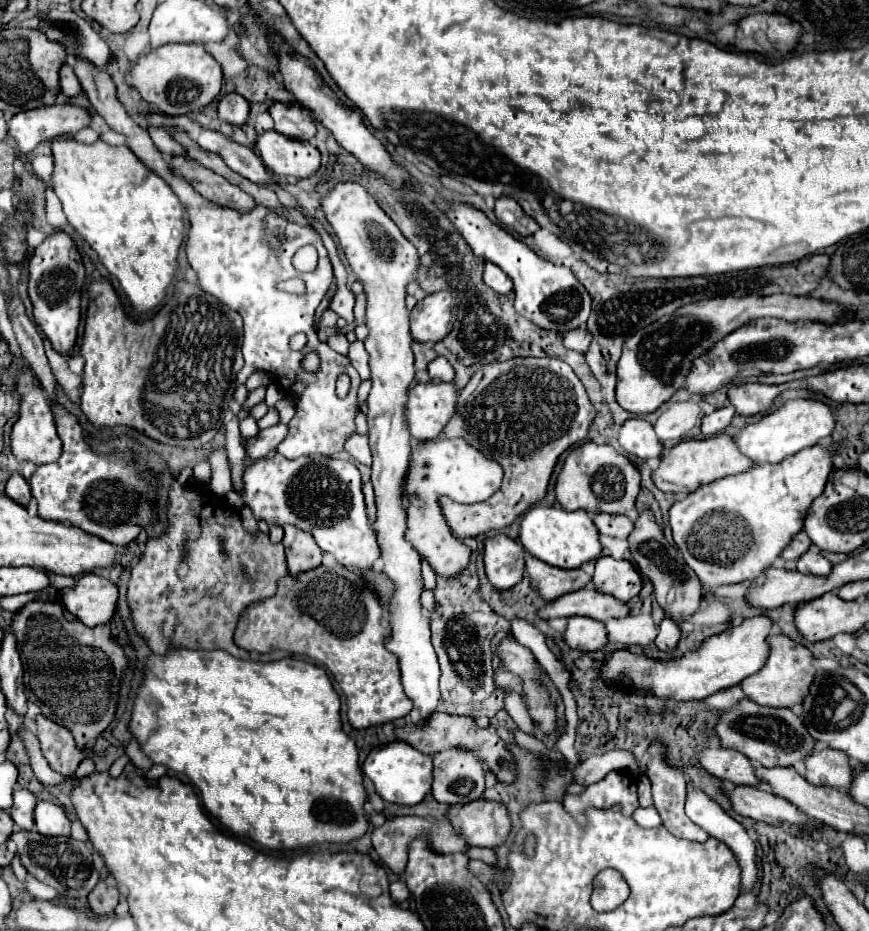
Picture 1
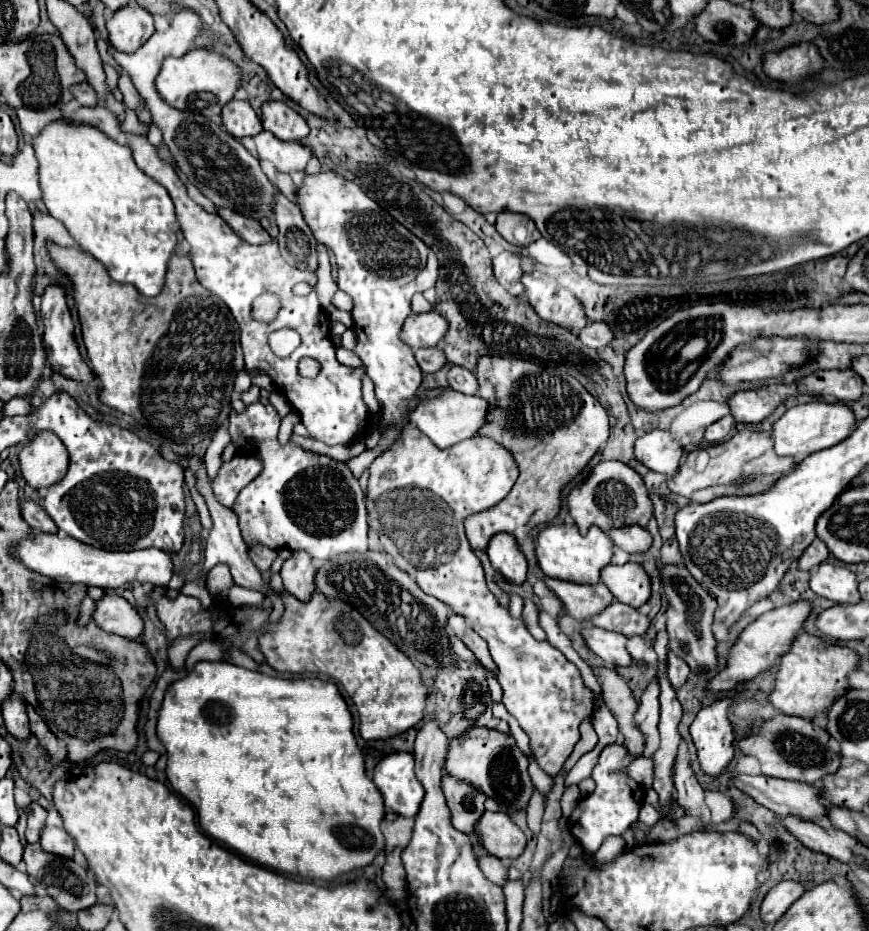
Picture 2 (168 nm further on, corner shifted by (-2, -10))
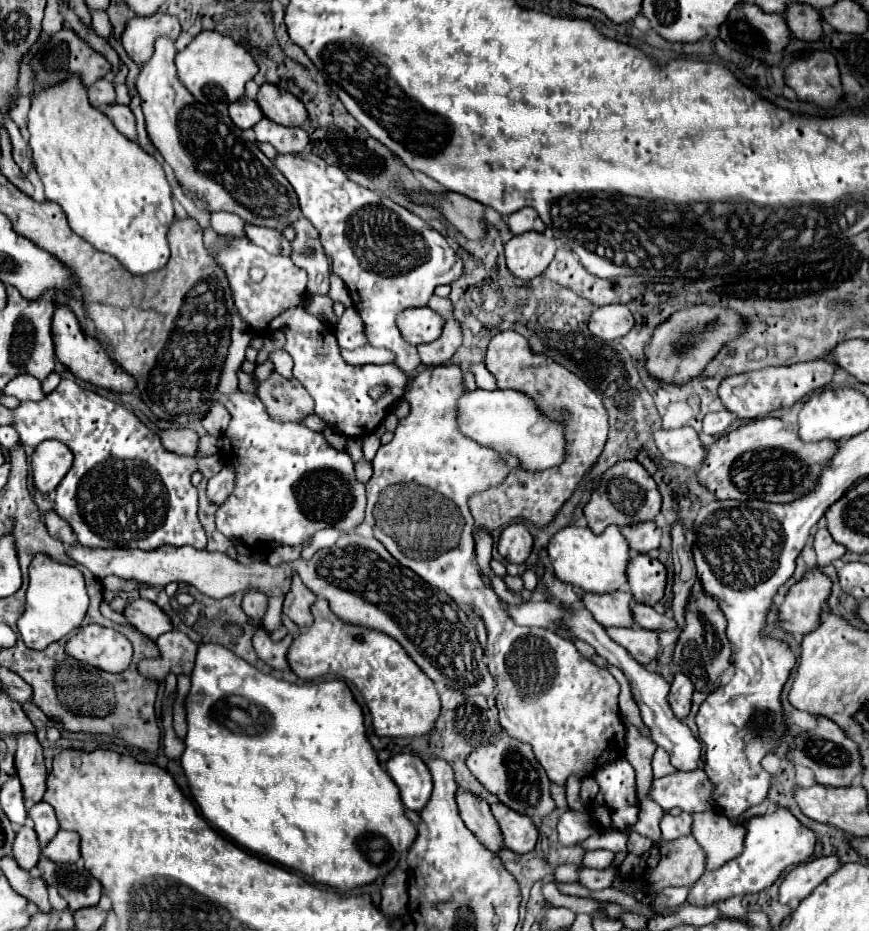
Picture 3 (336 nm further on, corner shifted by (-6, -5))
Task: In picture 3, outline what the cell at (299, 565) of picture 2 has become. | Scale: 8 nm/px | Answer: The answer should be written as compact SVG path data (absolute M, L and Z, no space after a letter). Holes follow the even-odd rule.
M295 576L291 590L283 602L283 614L291 618L299 628L307 628L311 626L311 606L315 604L315 600L317 596Z

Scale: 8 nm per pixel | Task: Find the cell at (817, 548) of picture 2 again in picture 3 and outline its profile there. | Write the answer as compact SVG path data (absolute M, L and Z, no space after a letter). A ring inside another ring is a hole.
M827 528L817 530L817 534L815 534L815 538L813 538L813 548L815 548L815 552L817 552L817 566L827 566L827 564L831 564L833 560L841 558L841 556L847 552L845 546L839 546L839 544L831 538L831 534L829 534Z

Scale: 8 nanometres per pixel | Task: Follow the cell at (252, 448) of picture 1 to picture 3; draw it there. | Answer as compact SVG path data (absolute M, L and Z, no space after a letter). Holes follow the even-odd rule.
M223 468L219 474L215 474L211 480L209 480L209 486L207 486L207 500L211 504L223 504L227 500L227 496L233 492L233 480L235 480L235 474L231 472L231 468Z

